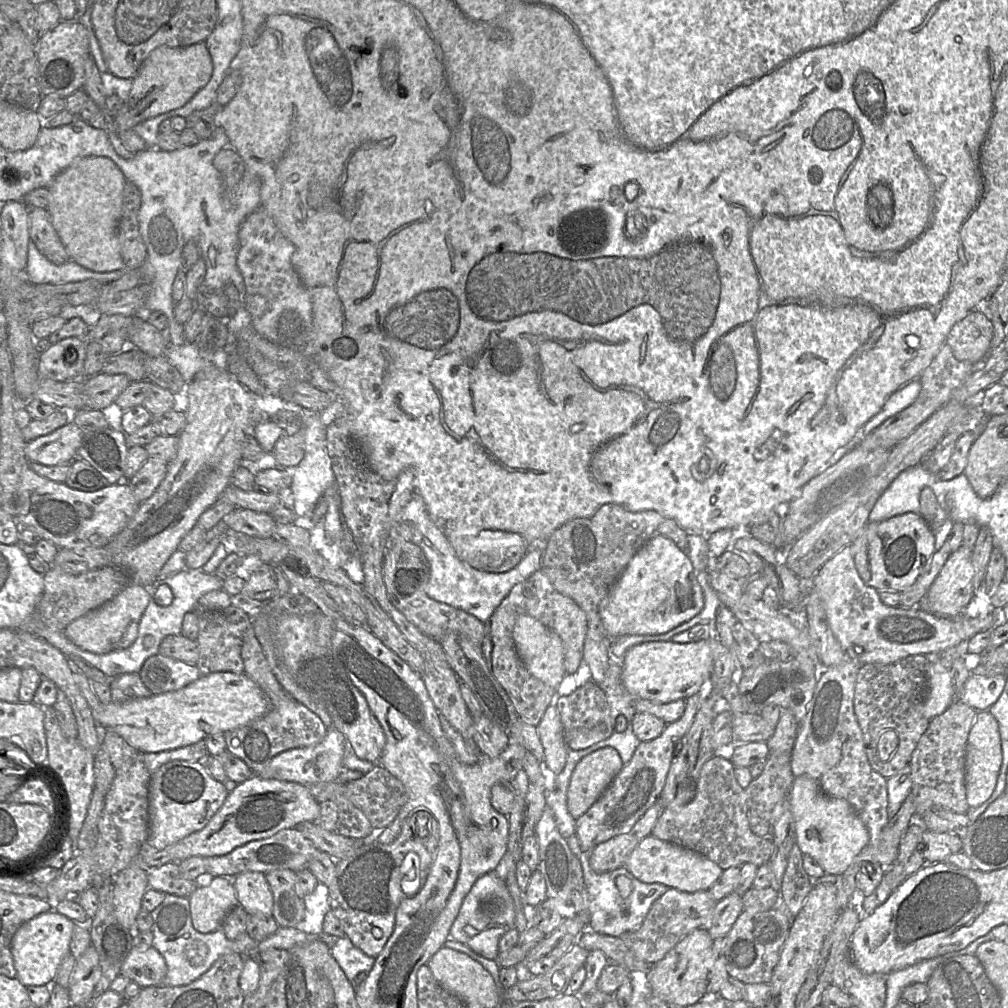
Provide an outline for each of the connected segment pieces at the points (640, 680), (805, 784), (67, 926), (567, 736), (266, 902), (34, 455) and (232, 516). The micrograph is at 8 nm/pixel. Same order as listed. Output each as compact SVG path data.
M710 640L691 643L655 641L630 648L623 659L621 680L626 690L642 700L670 703L706 691L712 672Z
M808 775L794 777L789 806L795 820L797 846L803 855L813 857L826 874L837 876L845 872L868 844L868 830L850 803L845 799L826 795Z
M49 911L22 924L11 941L11 953L16 979L25 987L51 985L54 983L58 968L67 954L70 953L70 942L75 922L66 916Z
M588 681L568 696L557 696L556 708L563 726L564 741L569 749L588 748L607 739L613 732L606 694L593 681Z
M244 872L230 880L235 888L238 904L248 914L258 917L273 917L273 895L261 872Z
M73 422L46 436L39 437L25 447L29 462L44 466L71 464L82 444L83 430Z
M235 509L222 518L222 523L230 532L258 538L271 538L276 526L269 515L248 509Z

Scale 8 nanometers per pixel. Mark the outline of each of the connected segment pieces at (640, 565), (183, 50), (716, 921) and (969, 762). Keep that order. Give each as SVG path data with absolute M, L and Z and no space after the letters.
M657 535L633 556L601 601L599 614L608 636L614 640L628 635L663 634L695 617L704 606L704 595L688 555L670 538Z
M205 42L187 47L166 45L155 48L142 63L128 99L115 114L118 133L132 129L137 124L160 114L184 106L210 80L213 73L211 55Z
M732 892L716 903L712 918L706 928L713 940L725 937L744 911L742 895Z
M989 710L978 711L969 732L965 756L966 799L970 808L976 808L992 795L1002 764L1002 746L999 725Z

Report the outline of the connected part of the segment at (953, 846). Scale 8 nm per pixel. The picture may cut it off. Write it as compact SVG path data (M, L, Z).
M925 829L923 841L925 844L923 855L927 864L944 861L949 855L962 851L962 839L957 833Z

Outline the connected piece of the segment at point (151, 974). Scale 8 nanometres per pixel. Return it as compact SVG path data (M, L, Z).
M133 946L120 970L120 975L128 977L141 988L160 986L166 974L166 962L153 946Z

